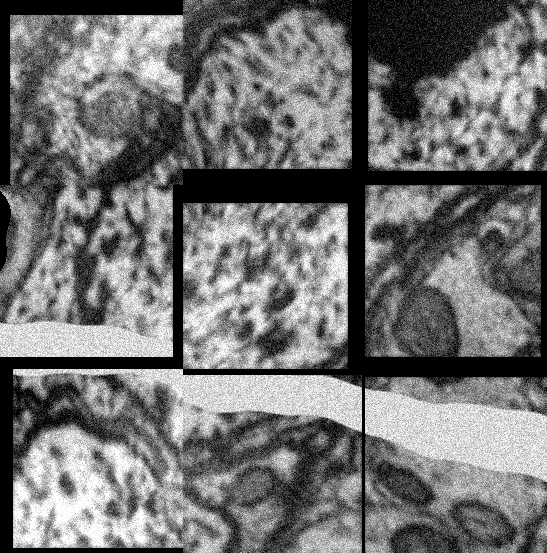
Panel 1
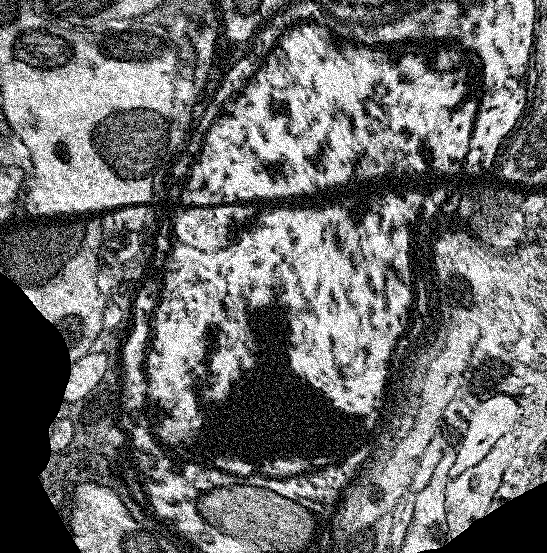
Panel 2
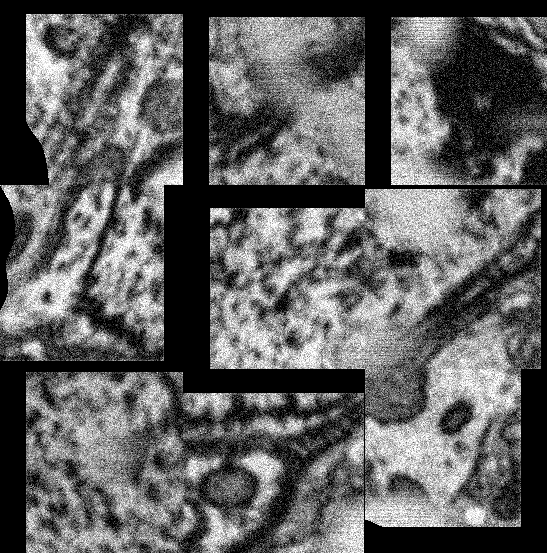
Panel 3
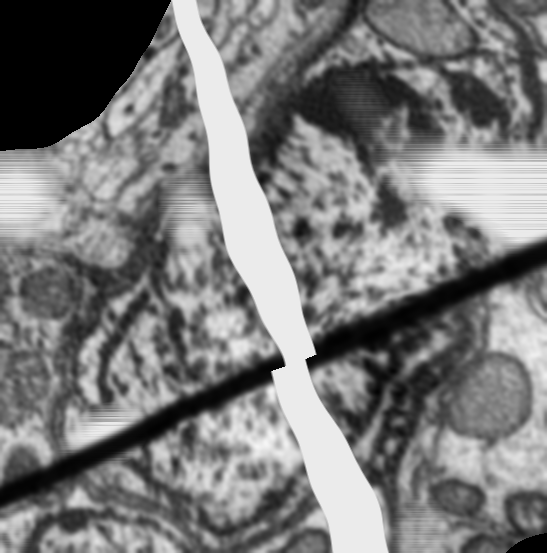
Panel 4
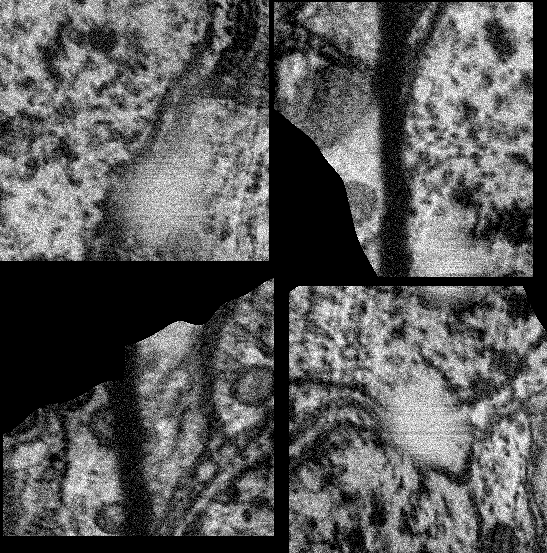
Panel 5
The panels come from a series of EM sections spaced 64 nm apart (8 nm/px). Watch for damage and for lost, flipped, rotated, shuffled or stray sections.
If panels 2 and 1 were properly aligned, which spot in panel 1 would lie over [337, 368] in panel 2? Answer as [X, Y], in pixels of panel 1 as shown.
[330, 57]

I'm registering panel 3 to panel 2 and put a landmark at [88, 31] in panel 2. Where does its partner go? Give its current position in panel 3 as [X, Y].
[370, 492]

